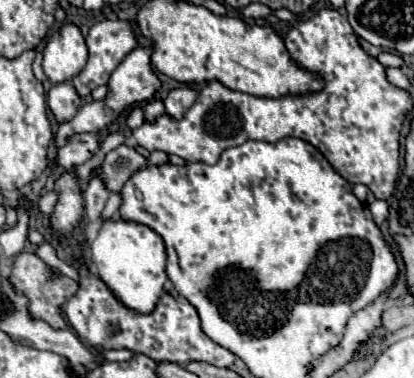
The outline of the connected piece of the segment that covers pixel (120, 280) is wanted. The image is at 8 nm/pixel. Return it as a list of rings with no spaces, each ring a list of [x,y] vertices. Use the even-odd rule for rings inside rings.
[[[107,220],[101,224],[99,236],[91,244],[91,260],[97,268],[97,276],[115,292],[115,298],[135,312],[153,312],[155,304],[163,294],[163,284],[167,280],[165,274],[165,244],[159,234],[155,234],[149,226],[123,222],[123,220]]]

